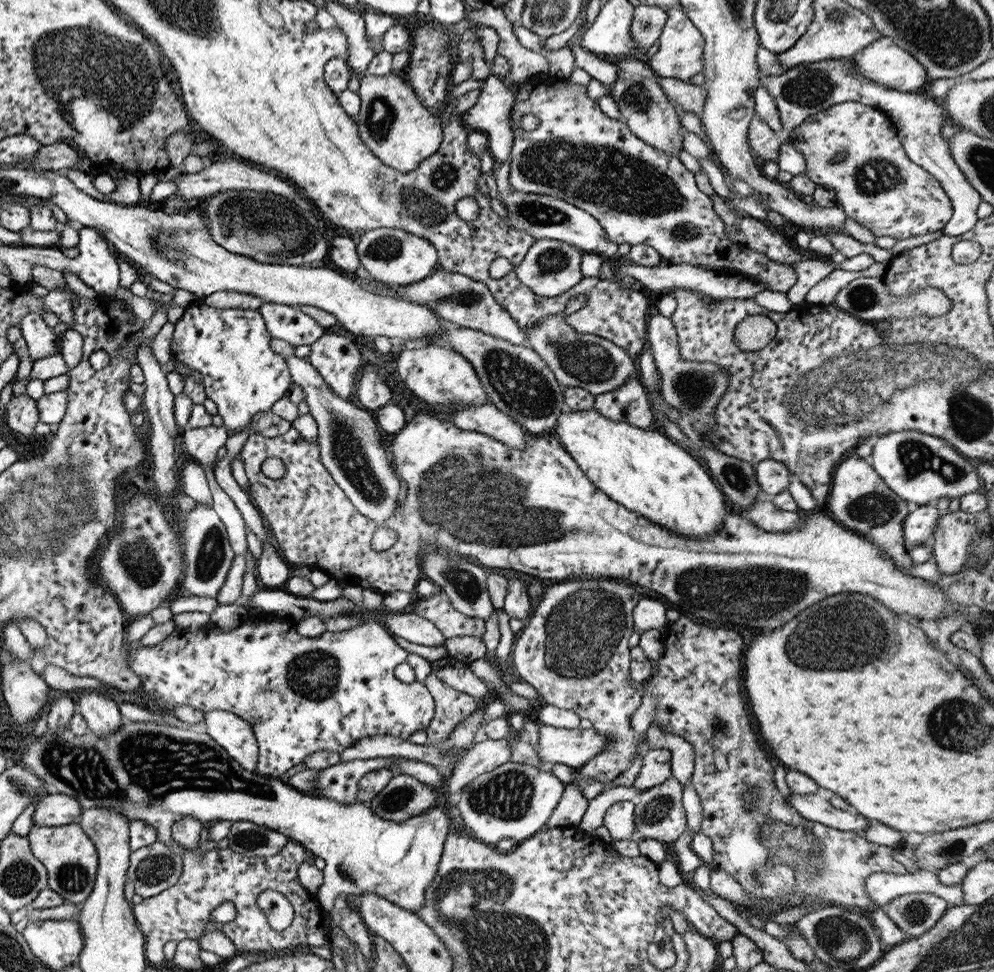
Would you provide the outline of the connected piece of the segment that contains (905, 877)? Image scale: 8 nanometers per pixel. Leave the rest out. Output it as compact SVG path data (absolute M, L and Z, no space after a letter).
M923 869L912 873L869 874L865 879L864 889L874 907L883 908L890 900L903 894L919 893L935 894L943 898L949 907L963 904L963 890L960 885L941 885L935 872Z

